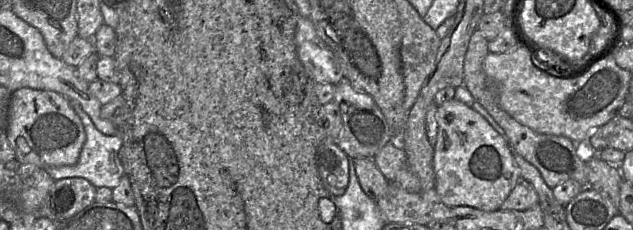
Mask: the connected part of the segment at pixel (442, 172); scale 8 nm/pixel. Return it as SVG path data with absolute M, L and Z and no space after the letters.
M455 98L438 106L436 120L437 136L433 145L434 189L441 201L450 207L499 210L522 177L507 139L501 137L472 107Z

